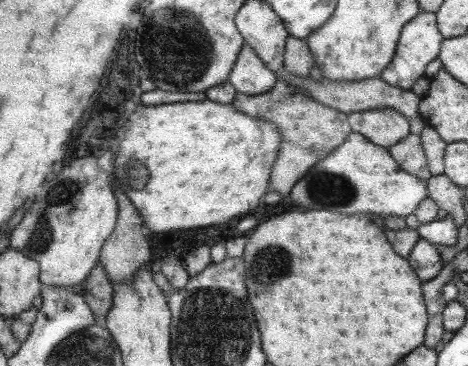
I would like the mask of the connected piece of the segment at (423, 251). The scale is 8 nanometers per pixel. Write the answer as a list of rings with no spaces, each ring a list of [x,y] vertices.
[[[420,239],[415,244],[409,261],[423,282],[437,277],[444,267],[439,247],[426,239]]]

